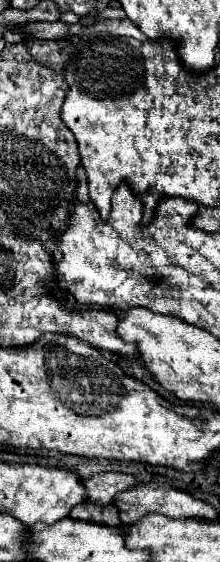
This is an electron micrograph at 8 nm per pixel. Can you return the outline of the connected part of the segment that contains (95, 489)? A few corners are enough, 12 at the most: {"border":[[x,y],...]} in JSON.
{"border":[[100,473],[80,481],[86,501],[112,505],[116,493],[136,485],[126,473]]}

